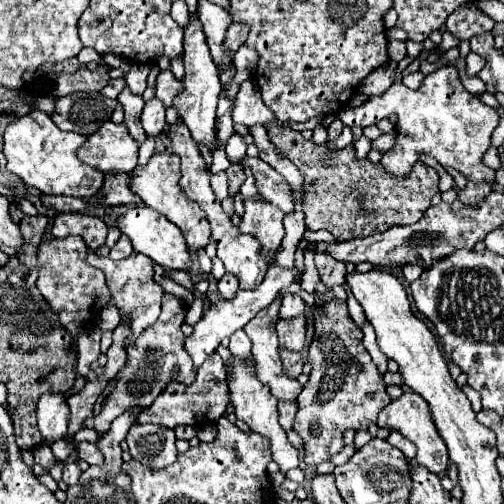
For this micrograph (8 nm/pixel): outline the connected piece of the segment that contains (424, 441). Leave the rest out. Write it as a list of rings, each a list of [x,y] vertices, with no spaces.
[[[404,392],[400,398],[396,398],[394,402],[390,402],[382,412],[380,412],[380,418],[378,418],[378,426],[380,428],[388,428],[388,430],[398,430],[400,434],[404,434],[410,442],[414,442],[414,446],[418,448],[418,454],[416,454],[416,462],[424,468],[428,468],[430,472],[442,476],[446,474],[448,466],[450,466],[450,458],[448,458],[448,450],[446,450],[446,444],[444,440],[440,438],[436,426],[434,426],[434,420],[430,416],[430,406],[424,402],[424,398],[416,392]]]

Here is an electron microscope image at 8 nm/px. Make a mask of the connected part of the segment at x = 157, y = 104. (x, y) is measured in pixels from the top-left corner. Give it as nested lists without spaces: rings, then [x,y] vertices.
[[[158,98],[146,102],[144,112],[142,112],[142,116],[140,116],[140,122],[142,122],[148,138],[156,138],[156,136],[162,134],[162,130],[164,130],[164,126],[166,126],[164,110],[166,110],[166,108],[164,108],[164,104],[162,104]]]

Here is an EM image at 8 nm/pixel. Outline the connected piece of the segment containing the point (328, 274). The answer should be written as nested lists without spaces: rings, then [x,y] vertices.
[[[316,254],[314,260],[316,260],[316,266],[318,266],[318,274],[328,288],[334,286],[334,284],[346,282],[344,262],[336,262],[336,258],[332,258],[330,254]]]

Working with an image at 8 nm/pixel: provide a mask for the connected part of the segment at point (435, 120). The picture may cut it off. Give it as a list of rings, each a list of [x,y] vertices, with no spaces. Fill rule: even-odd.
[[[444,64],[432,74],[428,74],[424,78],[424,84],[414,92],[410,92],[410,88],[406,88],[402,82],[394,82],[390,90],[382,96],[374,96],[366,100],[366,96],[354,94],[348,104],[356,107],[341,110],[338,118],[349,127],[356,124],[364,128],[376,125],[390,114],[398,116],[396,142],[388,152],[384,152],[380,160],[380,164],[384,164],[384,170],[388,170],[388,174],[406,176],[420,156],[432,156],[440,166],[456,168],[468,178],[470,184],[458,194],[460,202],[464,204],[478,202],[480,196],[492,190],[488,182],[494,180],[494,170],[482,164],[482,156],[490,148],[490,136],[494,128],[498,126],[500,118],[494,108],[486,106],[484,102],[474,98],[470,92],[466,92],[466,88],[460,82],[458,68],[454,64]],[[420,100],[424,100],[424,130],[420,130]]]

